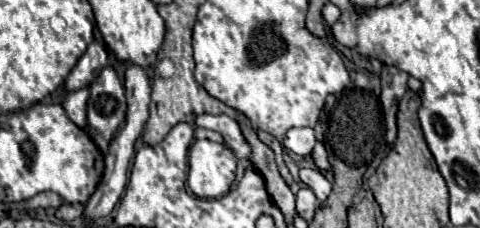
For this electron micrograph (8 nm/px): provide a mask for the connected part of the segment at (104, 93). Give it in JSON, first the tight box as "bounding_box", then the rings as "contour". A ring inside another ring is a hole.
{"bounding_box":[87,67,127,153],"contour":[[[105,67],[91,83],[91,97],[87,103],[89,131],[101,153],[107,153],[109,141],[125,121],[125,115],[127,99],[123,83],[113,67]]]}

